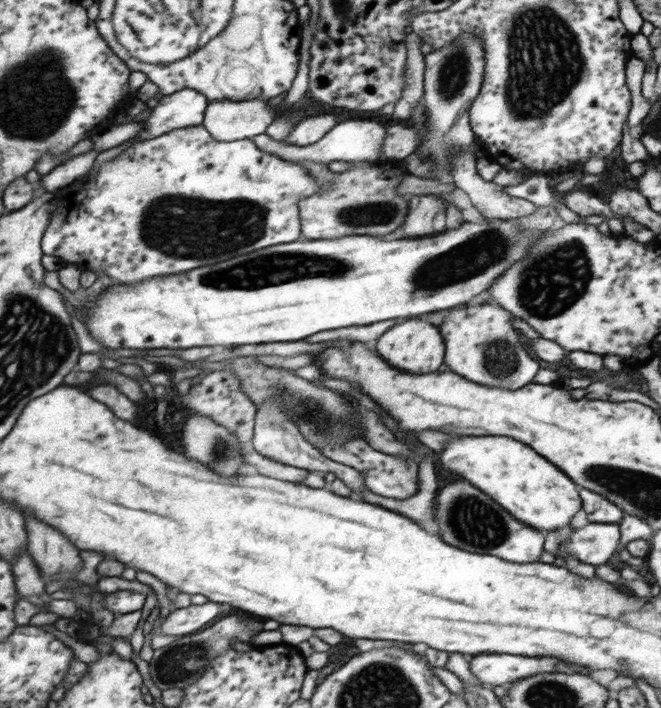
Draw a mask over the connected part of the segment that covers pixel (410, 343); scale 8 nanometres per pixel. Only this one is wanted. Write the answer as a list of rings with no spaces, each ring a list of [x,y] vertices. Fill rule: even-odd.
[[[407,320],[401,324],[395,324],[393,328],[389,328],[387,332],[383,332],[375,342],[375,352],[381,354],[381,358],[385,358],[385,362],[397,370],[405,370],[409,374],[427,374],[437,371],[437,368],[443,364],[443,340],[437,332],[437,328],[433,328],[427,322],[421,320]]]

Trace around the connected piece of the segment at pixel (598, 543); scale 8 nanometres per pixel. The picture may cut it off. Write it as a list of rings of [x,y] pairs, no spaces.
[[[585,524],[583,528],[573,530],[557,545],[557,558],[571,556],[581,564],[594,567],[604,564],[611,558],[619,542],[618,524]]]

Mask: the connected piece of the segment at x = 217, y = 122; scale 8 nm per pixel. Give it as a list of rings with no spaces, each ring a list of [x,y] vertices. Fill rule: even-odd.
[[[221,100],[211,102],[204,121],[207,130],[221,142],[233,142],[264,133],[273,123],[279,105],[270,106],[268,100]]]

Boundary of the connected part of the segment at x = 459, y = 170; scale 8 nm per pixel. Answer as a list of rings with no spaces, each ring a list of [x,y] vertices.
[[[469,152],[452,157],[450,181],[461,188],[484,220],[514,220],[533,212],[531,202],[507,195],[503,187],[485,181],[475,171],[477,158]]]

